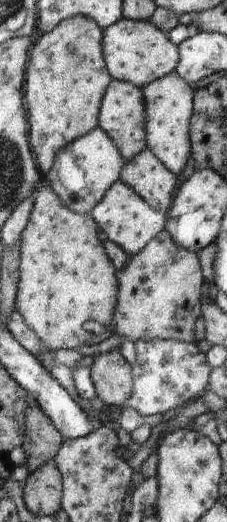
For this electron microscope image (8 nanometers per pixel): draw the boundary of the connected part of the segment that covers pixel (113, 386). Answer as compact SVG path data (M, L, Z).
M119 349L102 353L90 365L91 379L96 393L112 407L123 408L133 387L133 366L123 358Z

